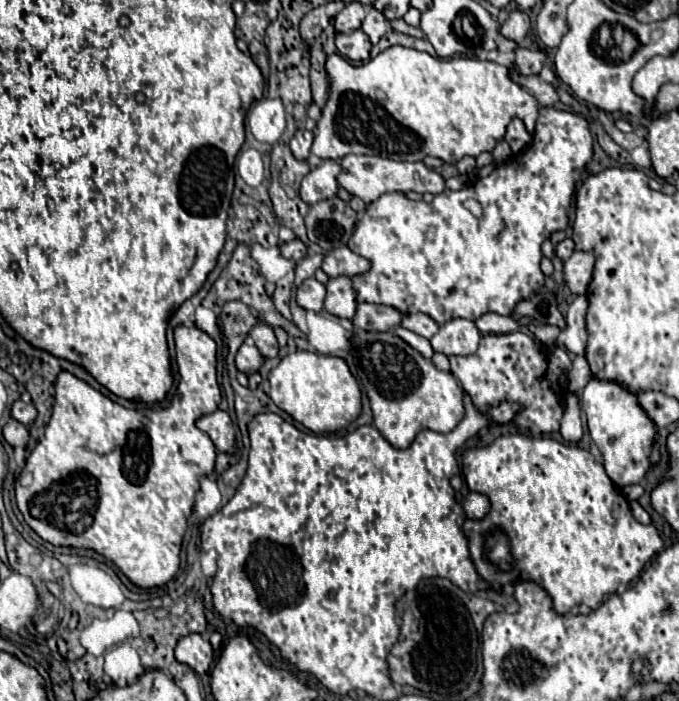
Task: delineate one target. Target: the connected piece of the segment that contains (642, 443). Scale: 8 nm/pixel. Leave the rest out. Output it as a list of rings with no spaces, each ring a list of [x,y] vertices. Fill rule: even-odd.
[[[593,377],[581,393],[581,409],[585,411],[591,439],[595,441],[595,445],[599,447],[603,455],[603,467],[609,479],[617,487],[641,483],[651,465],[649,453],[651,453],[651,445],[657,431],[653,421],[647,417],[647,413],[639,405],[637,395],[631,393],[621,383]]]

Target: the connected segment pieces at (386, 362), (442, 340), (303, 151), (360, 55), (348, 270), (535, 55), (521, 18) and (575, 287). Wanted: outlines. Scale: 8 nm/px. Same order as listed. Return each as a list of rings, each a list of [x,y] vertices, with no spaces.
[[[355,331],[351,341],[351,369],[369,395],[373,425],[395,449],[407,449],[415,435],[423,429],[449,433],[465,415],[465,393],[457,379],[451,373],[437,369],[429,359],[425,359],[391,331]]]
[[[451,319],[441,325],[439,331],[431,339],[431,347],[435,353],[443,355],[473,355],[477,351],[481,333],[477,331],[473,321],[467,319]]]
[[[299,129],[291,139],[291,151],[295,159],[307,159],[311,151],[311,143],[313,143],[313,133],[307,129]]]
[[[361,29],[353,31],[351,35],[339,33],[337,39],[335,39],[335,45],[337,45],[339,55],[343,55],[351,61],[367,61],[369,59],[371,43],[369,43],[369,37]]]
[[[337,247],[333,251],[329,251],[323,259],[323,265],[321,269],[331,277],[341,277],[341,275],[347,275],[347,277],[353,277],[353,275],[361,275],[361,273],[367,273],[371,267],[371,263],[353,253],[349,247]]]
[[[517,47],[517,59],[515,59],[515,69],[521,75],[535,75],[541,71],[545,55],[541,49],[527,49],[527,47]]]
[[[519,9],[509,13],[509,19],[501,25],[503,37],[507,37],[515,43],[523,43],[527,37],[527,31],[529,31],[529,15]]]
[[[575,251],[565,261],[565,265],[563,265],[565,281],[575,295],[585,295],[587,285],[593,275],[593,265],[595,265],[595,255],[585,253],[585,251]]]

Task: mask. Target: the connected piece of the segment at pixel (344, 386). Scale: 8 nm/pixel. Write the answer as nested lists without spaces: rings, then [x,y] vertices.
[[[297,349],[281,359],[269,373],[273,403],[313,433],[335,433],[361,415],[361,391],[345,359]]]

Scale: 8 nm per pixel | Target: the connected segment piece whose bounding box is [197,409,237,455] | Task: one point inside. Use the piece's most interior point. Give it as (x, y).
(218, 426)

